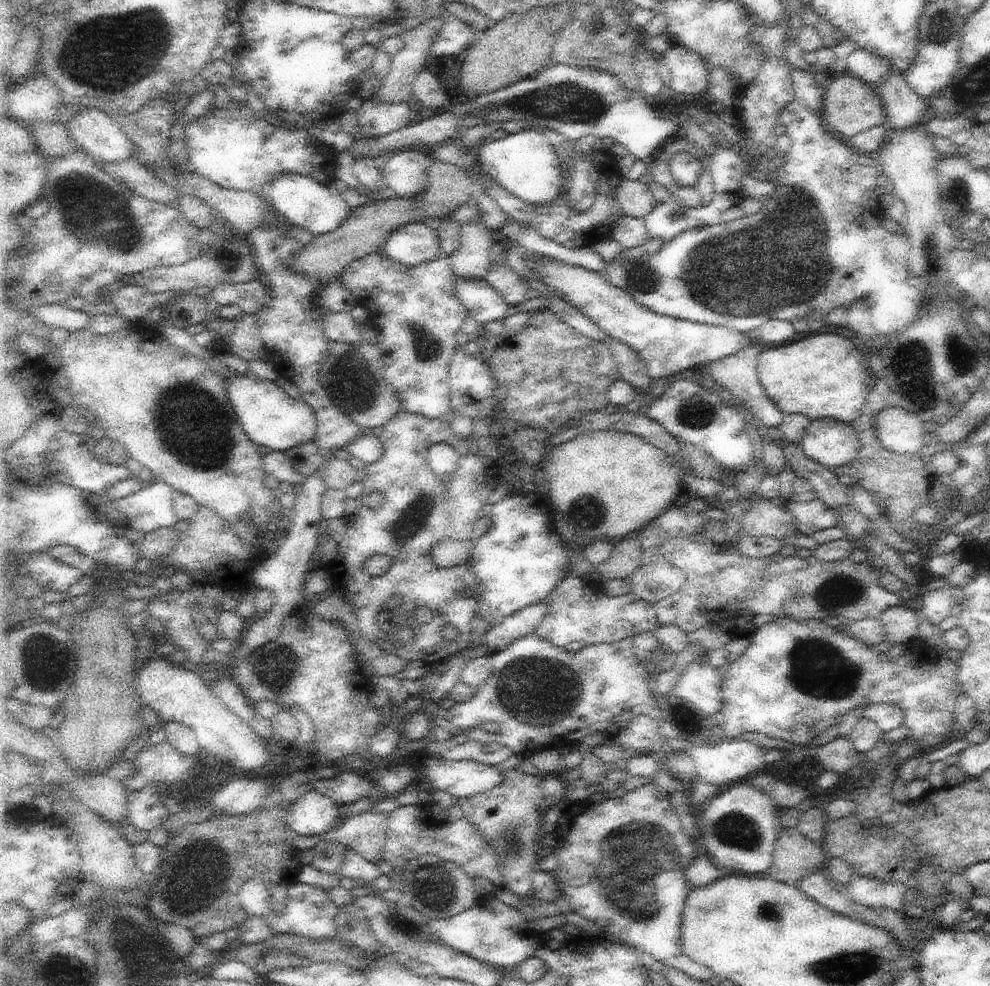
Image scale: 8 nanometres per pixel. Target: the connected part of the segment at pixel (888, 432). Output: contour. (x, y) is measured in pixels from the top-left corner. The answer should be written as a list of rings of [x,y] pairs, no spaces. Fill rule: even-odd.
[[[886,407],[875,420],[879,443],[886,450],[898,454],[916,454],[926,442],[929,443],[922,426],[917,414],[898,407]]]

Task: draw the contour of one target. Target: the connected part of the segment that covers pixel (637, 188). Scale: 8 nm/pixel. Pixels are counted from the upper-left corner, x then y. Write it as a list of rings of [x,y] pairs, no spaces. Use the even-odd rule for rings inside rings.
[[[622,177],[617,197],[624,215],[645,219],[655,205],[655,198],[648,184]]]

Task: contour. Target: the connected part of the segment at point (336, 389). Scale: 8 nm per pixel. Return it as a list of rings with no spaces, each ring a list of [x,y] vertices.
[[[362,340],[358,344],[330,341],[319,370],[320,384],[340,409],[362,429],[384,426],[402,409],[397,390],[385,379],[385,364],[380,344],[369,344]]]

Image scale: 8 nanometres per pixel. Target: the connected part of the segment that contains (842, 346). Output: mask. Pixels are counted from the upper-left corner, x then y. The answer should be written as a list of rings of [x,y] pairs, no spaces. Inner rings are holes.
[[[817,330],[762,351],[757,371],[768,398],[784,415],[802,413],[811,421],[828,417],[845,423],[862,414],[874,376],[849,338],[828,332],[819,334]]]

